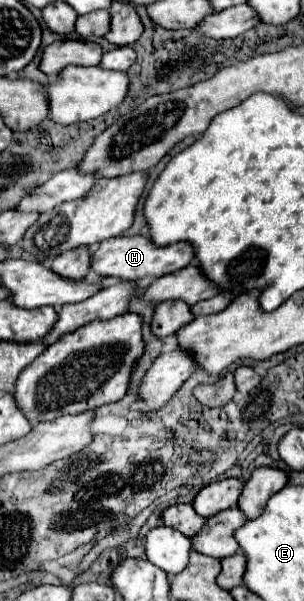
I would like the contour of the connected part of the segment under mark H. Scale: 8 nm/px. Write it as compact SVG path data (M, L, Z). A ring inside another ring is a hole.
M121 235L121 237L111 237L107 241L101 241L99 247L93 249L91 255L91 267L99 277L123 277L129 281L145 279L145 277L163 277L171 271L183 269L189 263L193 263L195 249L187 241L179 241L167 247L157 247L151 237L147 235Z

